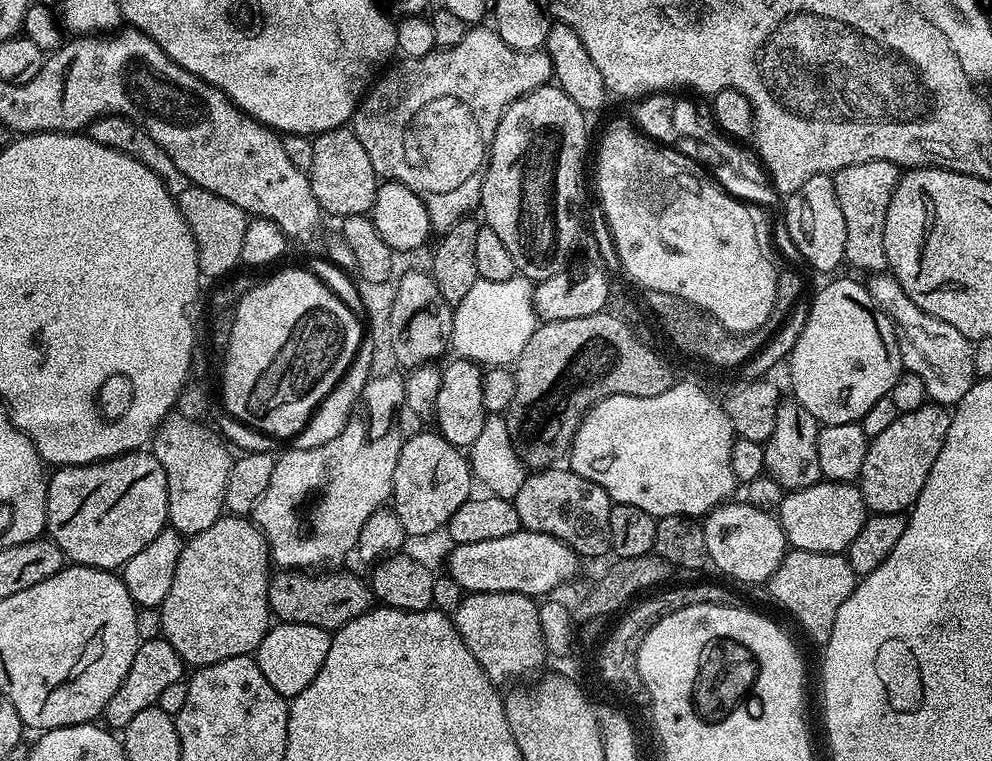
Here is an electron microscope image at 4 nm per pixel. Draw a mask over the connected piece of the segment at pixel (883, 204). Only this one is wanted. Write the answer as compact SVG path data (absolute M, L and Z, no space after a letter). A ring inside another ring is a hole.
M879 160L878 162L858 162L854 166L846 166L832 176L834 194L838 194L838 206L842 206L842 218L846 218L846 250L844 259L850 265L861 268L864 274L883 272L888 267L884 253L884 235L886 234L886 210L890 206L890 198L898 186L902 172L894 162Z

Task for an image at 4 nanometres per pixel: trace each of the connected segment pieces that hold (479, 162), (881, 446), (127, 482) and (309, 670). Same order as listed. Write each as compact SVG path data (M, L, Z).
M469 27L462 42L454 46L437 47L422 58L404 58L399 61L401 64L393 63L369 87L350 121L352 133L366 149L377 177L385 181L396 180L414 190L426 206L433 229L440 234L477 211L494 134L504 111L527 92L545 87L552 80L552 63L547 52L514 50L502 42L495 27L487 27Z
M927 403L913 412L902 412L899 418L882 434L871 437L866 450L866 462L862 462L858 487L869 513L894 514L907 513L913 502L922 494L922 486L926 486L926 474L930 474L930 466L934 466L934 458L938 458L938 450L942 450L942 442L946 442L946 430L950 430L952 421L949 409L943 404Z
M137 450L135 452L124 452L120 456L115 456L109 460L101 460L99 464L79 464L78 466L70 466L69 468L57 467L56 472L47 477L47 496L44 506L44 522L46 532L50 539L62 550L65 558L72 564L84 564L88 568L102 568L105 570L123 569L126 562L130 562L130 558L134 558L134 554L138 554L138 550L142 550L142 546L147 546L154 538L158 538L158 534L168 524L168 483L166 482L166 470L162 470L162 462L158 462L158 458L153 456L151 451Z
M280 622L269 627L254 653L254 659L262 674L266 674L266 682L270 682L270 686L274 686L278 694L291 698L302 694L302 690L306 690L306 686L314 682L318 670L322 670L322 662L326 662L331 641L332 637L327 628L319 628L313 624Z

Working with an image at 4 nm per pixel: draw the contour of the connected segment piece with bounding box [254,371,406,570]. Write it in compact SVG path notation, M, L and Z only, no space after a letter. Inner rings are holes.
M399 371L373 375L353 406L345 429L330 442L314 449L292 446L288 452L279 453L270 486L266 486L266 494L262 494L254 513L254 523L267 538L270 560L277 569L320 570L335 565L335 560L355 549L362 522L391 501L394 466L398 466L402 443L400 433L394 430L396 413L405 403L406 380L400 375Z

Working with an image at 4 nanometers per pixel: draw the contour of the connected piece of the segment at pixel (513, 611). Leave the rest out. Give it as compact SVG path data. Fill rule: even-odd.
M474 592L463 597L454 623L464 645L474 654L478 666L497 686L532 672L546 657L540 609L531 596L513 592Z

